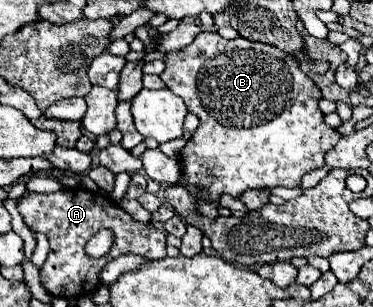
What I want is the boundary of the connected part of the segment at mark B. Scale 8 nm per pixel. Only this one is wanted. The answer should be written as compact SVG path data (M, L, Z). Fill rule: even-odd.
M204 31L188 47L166 53L164 63L166 69L160 79L174 95L182 97L188 111L200 119L200 125L186 143L180 159L182 173L188 177L188 191L200 199L198 207L208 217L218 215L216 207L222 193L238 197L246 189L266 189L278 185L298 187L306 173L324 167L324 155L340 139L338 131L324 123L324 115L316 105L320 99L320 89L300 71L298 61L290 53L284 53L272 45L242 37L226 41L218 33ZM202 187L210 191L212 201L204 201L204 197L198 195Z

